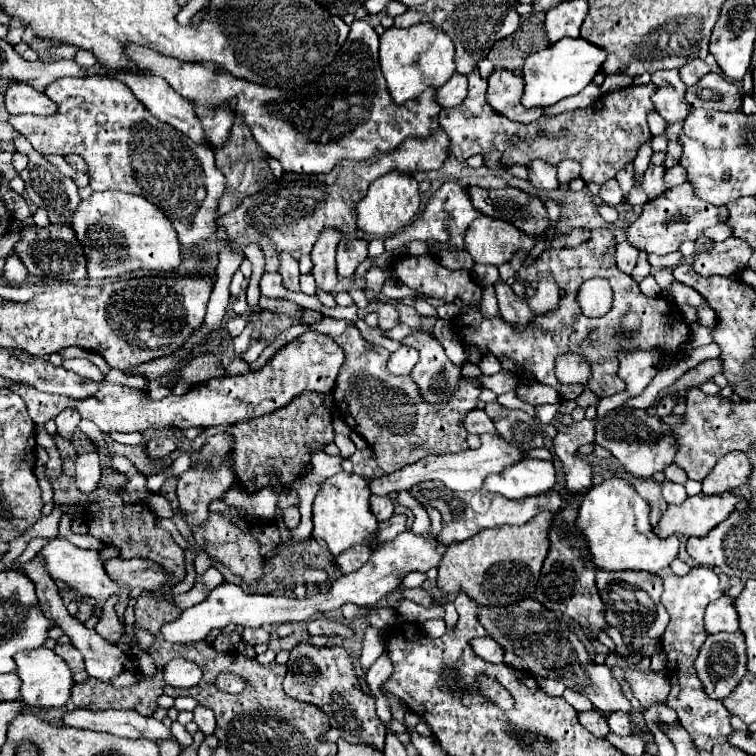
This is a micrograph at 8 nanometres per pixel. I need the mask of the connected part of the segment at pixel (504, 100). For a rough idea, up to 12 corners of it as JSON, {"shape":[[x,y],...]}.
{"shape":[[494,70],[486,100],[496,112],[526,124],[544,108],[522,108],[522,76]]}

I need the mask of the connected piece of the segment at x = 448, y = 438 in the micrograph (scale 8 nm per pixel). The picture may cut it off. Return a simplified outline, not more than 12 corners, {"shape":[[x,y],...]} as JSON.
{"shape":[[352,324],[334,342],[342,420],[386,474],[468,450],[462,416],[480,390],[462,380],[430,404],[388,352]]}

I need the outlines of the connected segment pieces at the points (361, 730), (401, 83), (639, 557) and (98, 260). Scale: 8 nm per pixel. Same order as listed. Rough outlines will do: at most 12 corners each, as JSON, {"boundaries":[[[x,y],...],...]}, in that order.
{"boundaries":[[[296,644],[284,692],[352,744],[386,728],[342,646]],[[434,24],[388,28],[380,68],[396,104],[456,72]],[[624,478],[582,498],[576,524],[604,570],[658,572],[678,536],[658,538]],[[94,192],[72,216],[88,278],[168,272],[172,222],[142,196]]]}

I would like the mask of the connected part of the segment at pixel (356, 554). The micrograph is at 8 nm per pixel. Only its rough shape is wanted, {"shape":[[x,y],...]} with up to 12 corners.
{"shape":[[356,546],[338,556],[344,574],[358,570],[370,558],[368,546]]}

